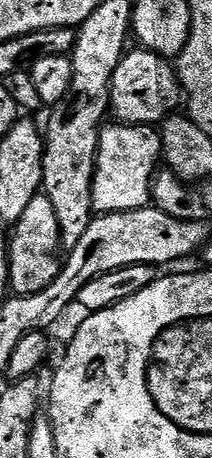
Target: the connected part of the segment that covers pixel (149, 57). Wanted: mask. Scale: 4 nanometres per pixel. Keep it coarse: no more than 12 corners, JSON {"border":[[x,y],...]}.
{"border":[[129,50],[114,69],[110,111],[159,125],[182,103],[173,60]]}

